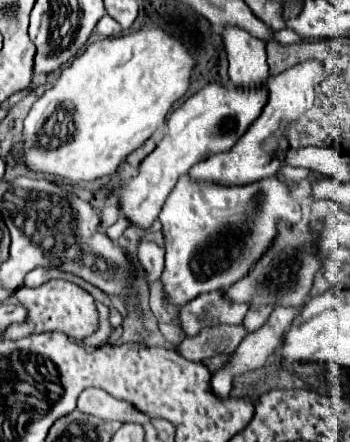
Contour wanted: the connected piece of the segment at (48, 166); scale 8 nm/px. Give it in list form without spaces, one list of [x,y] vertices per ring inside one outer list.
[[[146,22],[138,32],[128,36],[90,42],[86,50],[62,70],[58,82],[30,108],[24,120],[22,162],[32,170],[52,174],[74,184],[114,174],[118,164],[130,152],[140,148],[160,124],[164,124],[172,104],[186,94],[194,66],[196,60],[190,50],[178,38],[160,30],[154,22]]]

